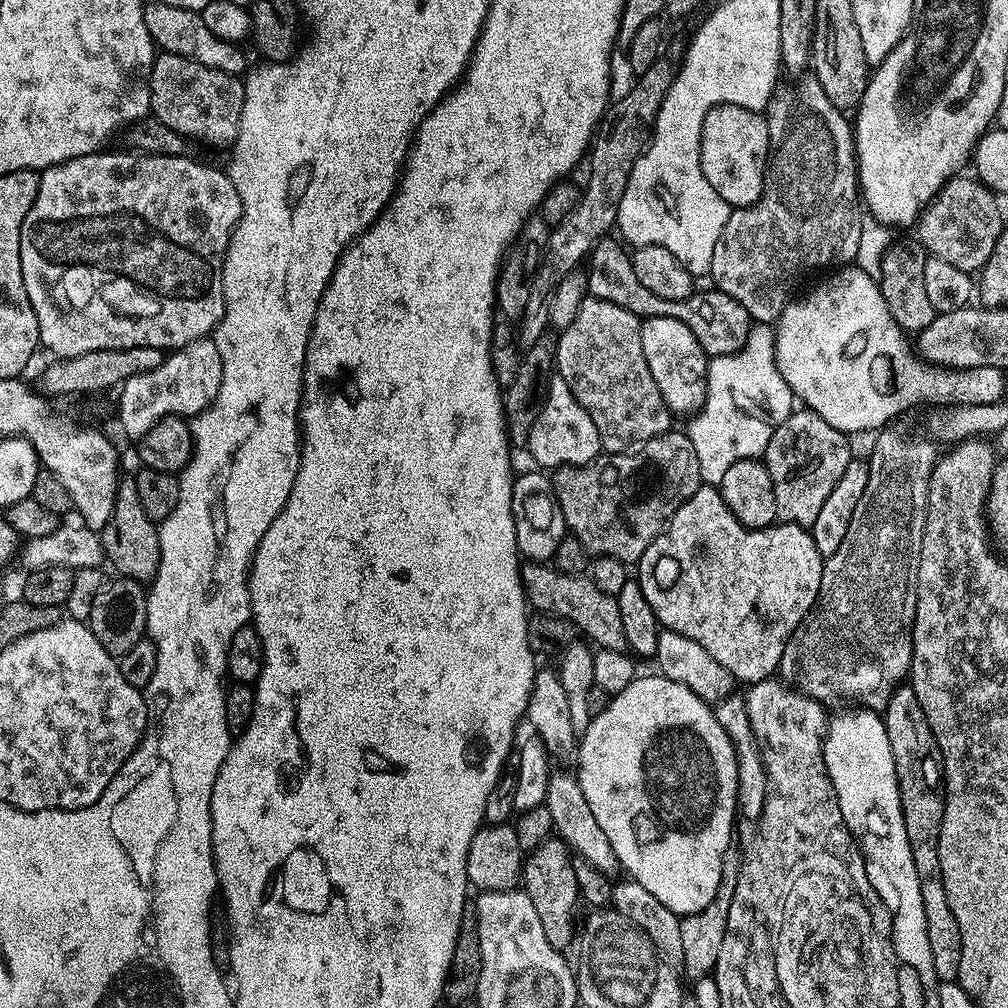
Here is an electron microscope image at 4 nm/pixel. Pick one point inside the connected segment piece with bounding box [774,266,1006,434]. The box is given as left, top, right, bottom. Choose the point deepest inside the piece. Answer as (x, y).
(839, 349)

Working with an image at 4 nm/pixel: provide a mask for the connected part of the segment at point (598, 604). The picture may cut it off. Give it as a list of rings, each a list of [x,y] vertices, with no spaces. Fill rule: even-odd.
[[[528,562],[522,568],[522,583],[527,603],[537,613],[561,616],[574,622],[576,629],[583,635],[585,632],[589,636],[587,639],[597,649],[609,648],[619,652],[625,647],[622,618],[616,597],[598,590],[598,586],[594,586],[587,575],[571,576],[556,571],[555,567],[544,562]]]

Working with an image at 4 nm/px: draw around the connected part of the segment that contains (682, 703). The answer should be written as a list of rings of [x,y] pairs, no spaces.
[[[653,674],[653,676],[637,675],[636,679],[626,686],[626,690],[615,693],[609,699],[606,710],[602,714],[591,717],[588,721],[588,729],[579,737],[576,763],[574,765],[575,775],[582,786],[582,794],[586,794],[586,803],[590,806],[590,814],[598,826],[606,834],[611,849],[616,855],[616,863],[621,869],[625,868],[627,875],[654,894],[666,910],[670,910],[675,916],[681,918],[690,914],[698,914],[714,900],[714,894],[718,894],[718,882],[722,882],[722,862],[726,858],[726,850],[733,847],[732,827],[736,824],[738,809],[736,799],[738,798],[738,758],[734,754],[734,746],[722,730],[722,722],[718,722],[713,705],[709,701],[698,698],[698,694],[690,691],[685,684],[674,682],[670,678]]]

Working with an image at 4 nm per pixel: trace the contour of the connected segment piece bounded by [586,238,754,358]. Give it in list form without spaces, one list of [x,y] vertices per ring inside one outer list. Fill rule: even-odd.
[[[612,239],[597,240],[595,248],[587,257],[586,292],[588,296],[614,302],[614,306],[622,306],[622,310],[630,310],[630,314],[641,318],[645,316],[678,318],[678,322],[684,322],[694,334],[694,338],[698,338],[702,350],[709,358],[734,354],[743,346],[754,321],[750,314],[746,314],[743,306],[738,306],[738,302],[734,302],[734,298],[730,298],[725,292],[715,290],[709,290],[709,292],[696,290],[684,300],[658,298],[658,294],[646,290],[646,286],[638,282],[638,274],[634,274],[632,258],[626,251],[625,245]]]

